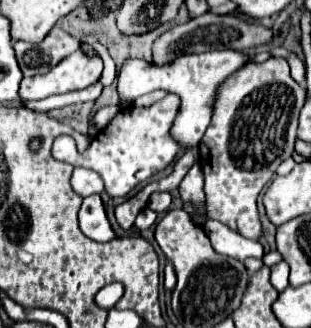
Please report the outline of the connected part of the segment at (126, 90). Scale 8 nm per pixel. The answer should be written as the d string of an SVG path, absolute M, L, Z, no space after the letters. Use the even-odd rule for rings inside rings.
M211 50L203 54L187 54L179 56L173 64L167 66L153 66L145 60L127 60L119 72L119 84L117 91L123 102L134 102L139 96L153 92L157 88L165 88L167 92L173 92L181 98L181 108L177 114L177 120L171 128L171 134L175 140L179 140L183 146L197 146L207 130L207 124L213 116L213 102L215 92L219 90L219 84L231 76L231 72L243 68L243 64L249 64L251 56L235 50Z

